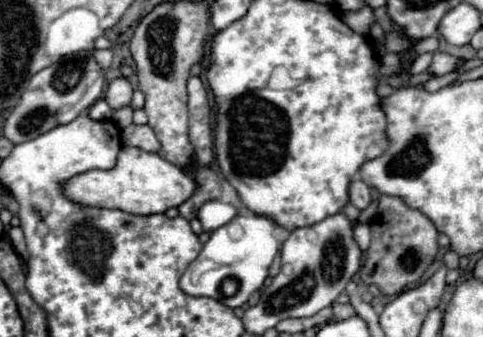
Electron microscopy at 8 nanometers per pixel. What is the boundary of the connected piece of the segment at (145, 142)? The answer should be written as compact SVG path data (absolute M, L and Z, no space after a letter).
M131 124L129 128L123 128L121 138L123 138L125 146L135 146L145 152L159 152L159 148L161 148L161 142L157 140L155 132L149 126Z

